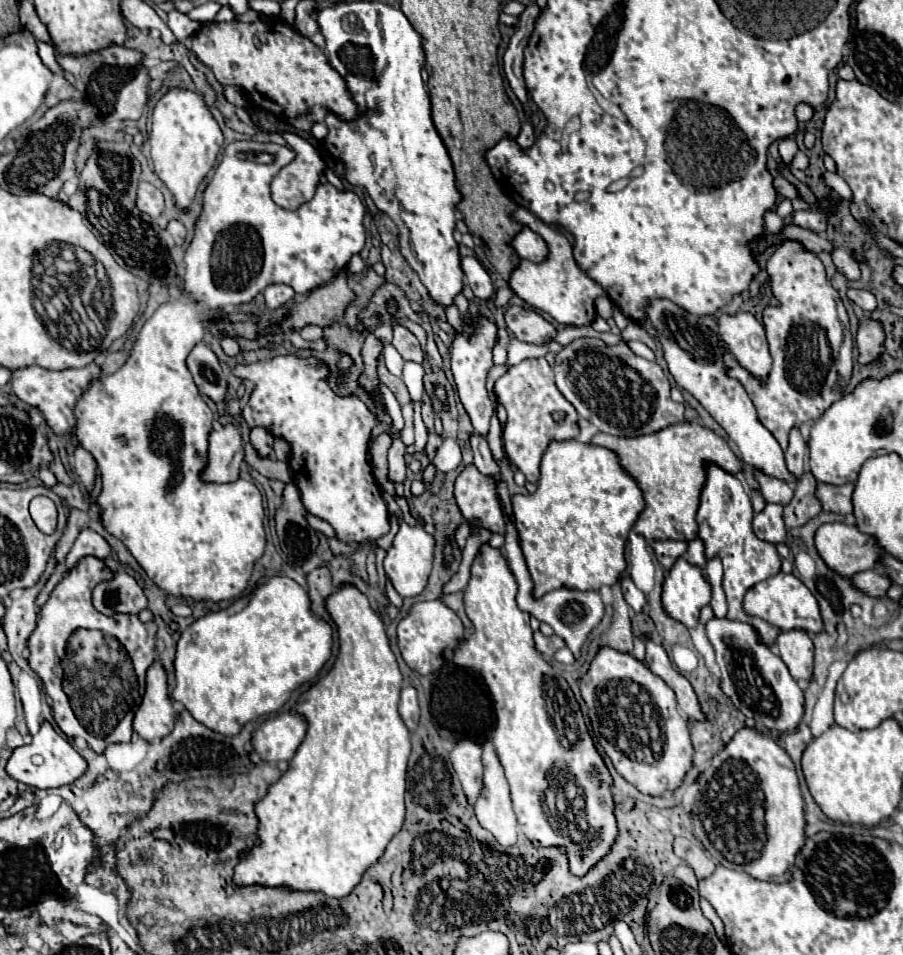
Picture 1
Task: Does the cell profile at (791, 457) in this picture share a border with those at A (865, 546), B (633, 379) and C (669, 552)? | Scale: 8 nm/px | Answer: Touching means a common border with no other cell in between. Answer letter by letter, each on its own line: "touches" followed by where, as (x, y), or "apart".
A: apart
B: apart
C: apart

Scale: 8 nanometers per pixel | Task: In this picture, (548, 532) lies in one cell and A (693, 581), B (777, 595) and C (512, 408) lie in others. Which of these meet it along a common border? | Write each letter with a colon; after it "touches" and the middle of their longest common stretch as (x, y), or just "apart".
A: apart
B: apart
C: touches (544, 453)

